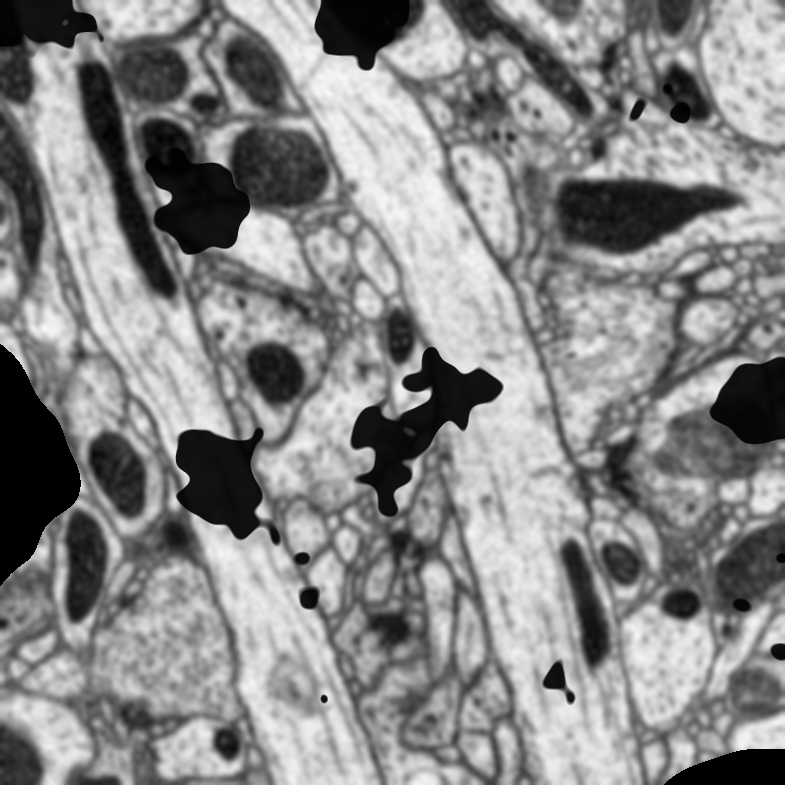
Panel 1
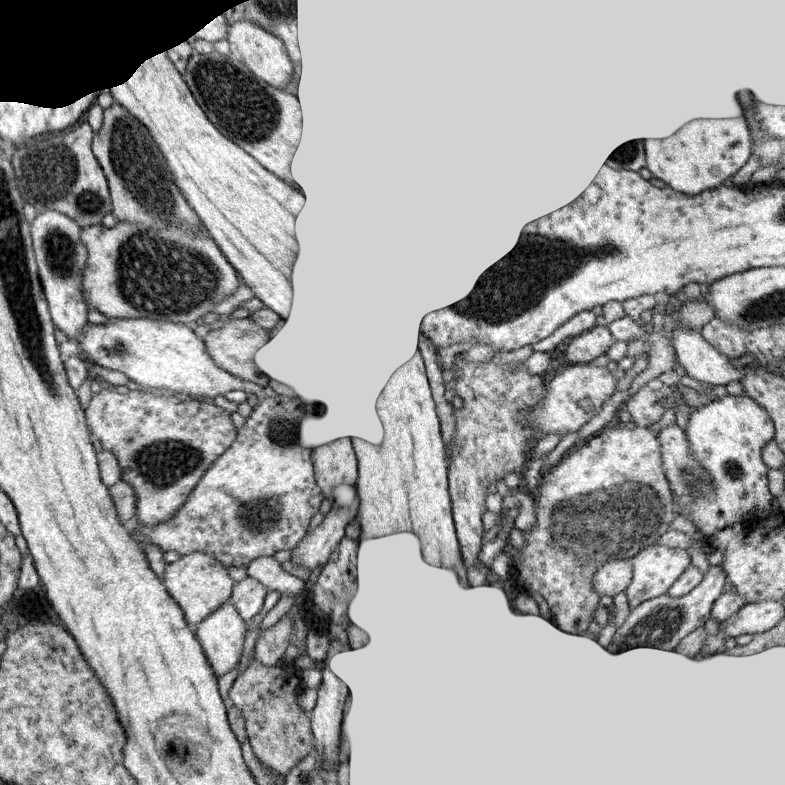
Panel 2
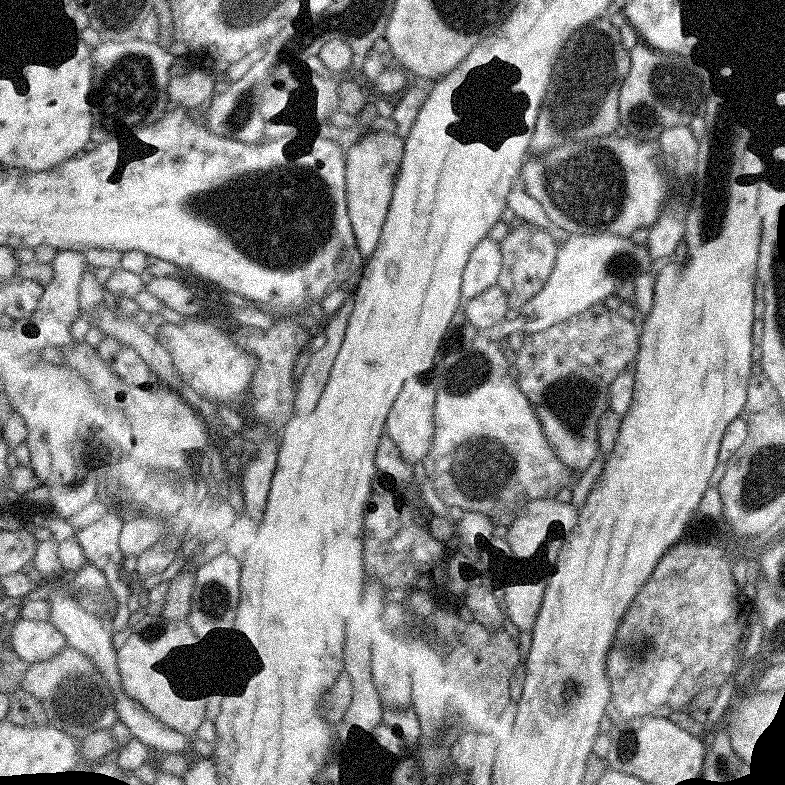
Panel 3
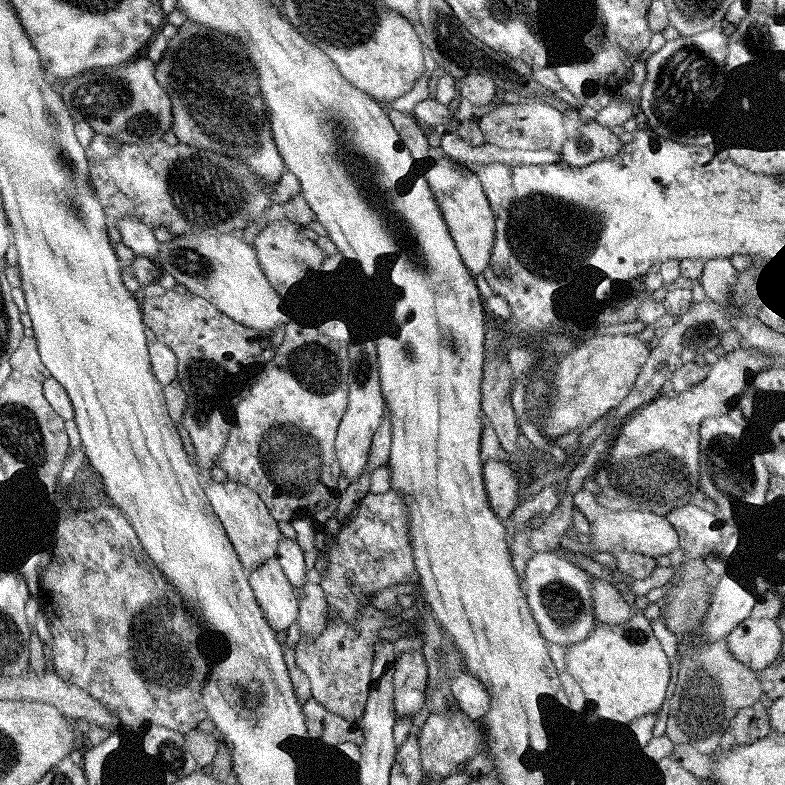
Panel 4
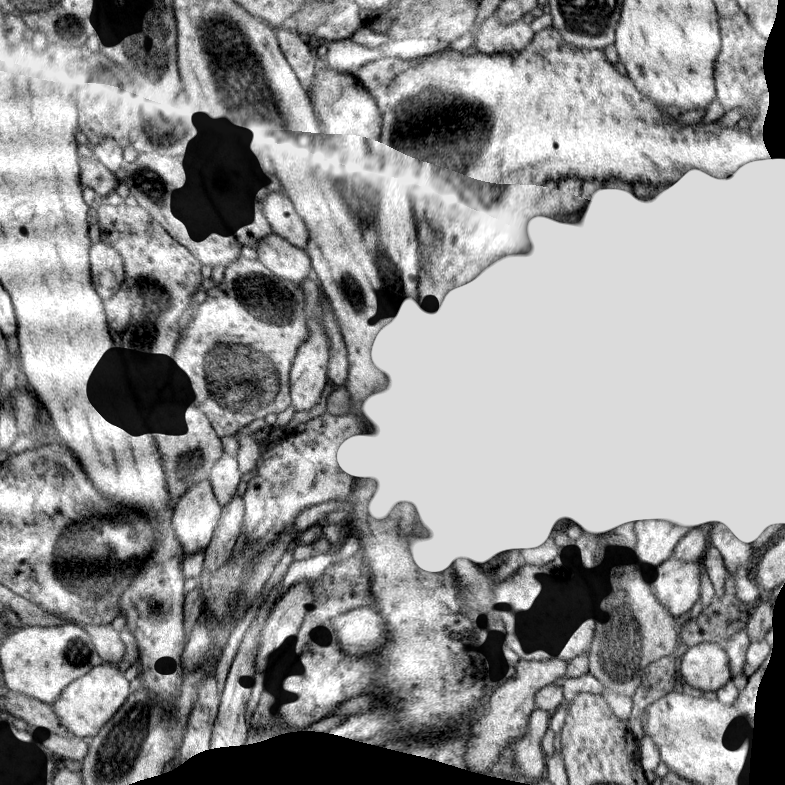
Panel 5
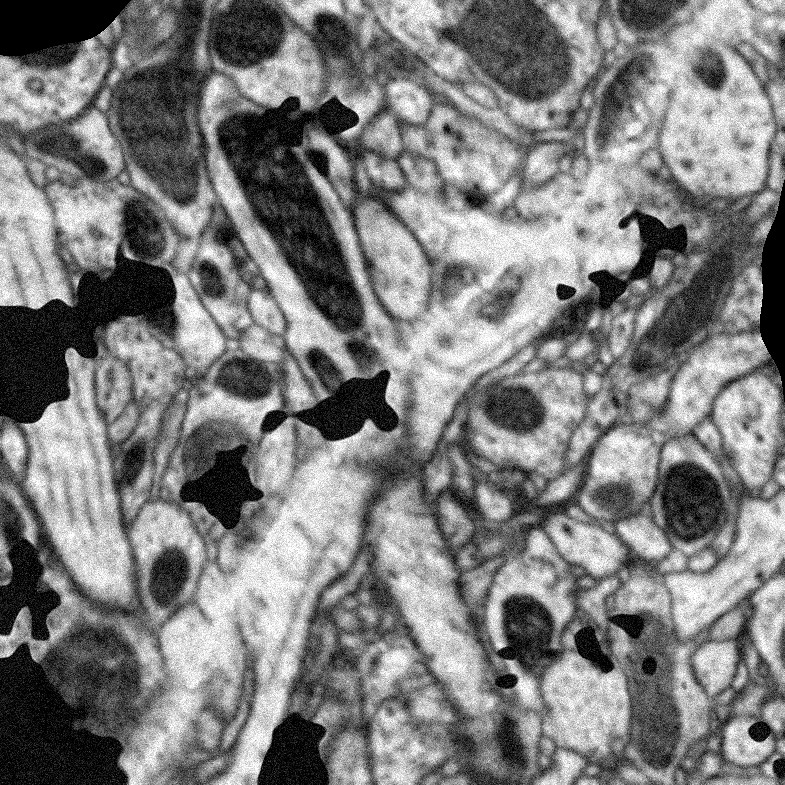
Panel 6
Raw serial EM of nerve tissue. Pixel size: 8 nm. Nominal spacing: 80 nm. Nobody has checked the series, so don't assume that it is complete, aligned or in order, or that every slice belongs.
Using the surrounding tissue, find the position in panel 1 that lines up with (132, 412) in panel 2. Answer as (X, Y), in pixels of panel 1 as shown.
(243, 305)

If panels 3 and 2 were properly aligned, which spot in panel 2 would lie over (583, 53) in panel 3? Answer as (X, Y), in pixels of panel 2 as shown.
(138, 141)

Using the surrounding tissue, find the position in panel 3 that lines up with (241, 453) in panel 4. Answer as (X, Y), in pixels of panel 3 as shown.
(534, 469)

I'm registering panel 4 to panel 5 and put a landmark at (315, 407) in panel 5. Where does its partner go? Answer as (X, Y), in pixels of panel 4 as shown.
(363, 486)

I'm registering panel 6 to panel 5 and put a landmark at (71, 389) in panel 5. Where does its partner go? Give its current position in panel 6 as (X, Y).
(68, 510)

